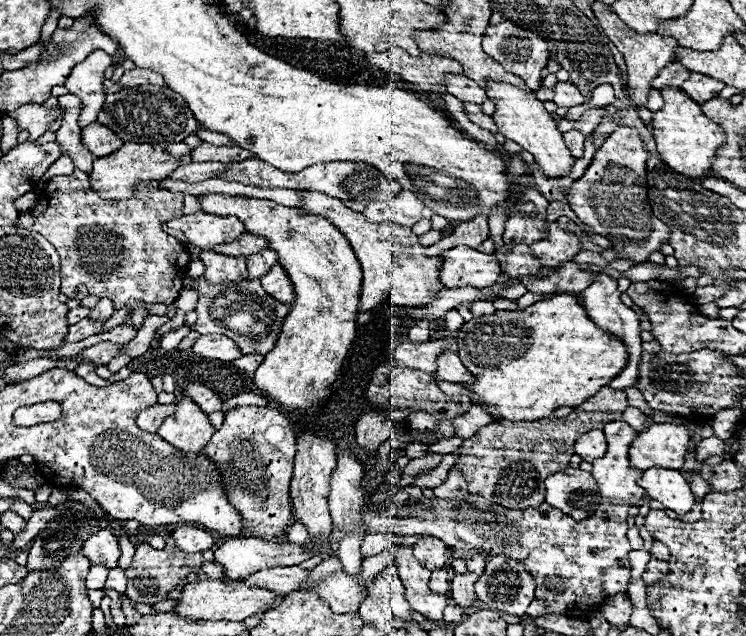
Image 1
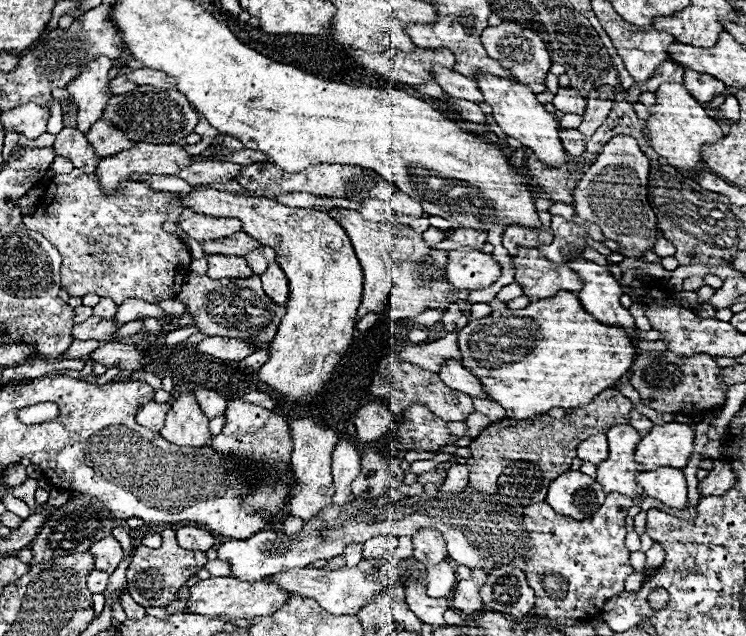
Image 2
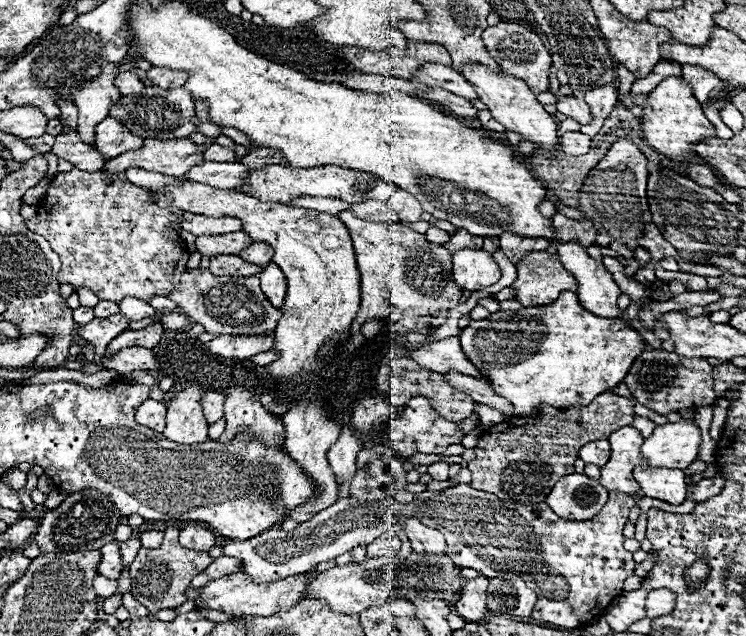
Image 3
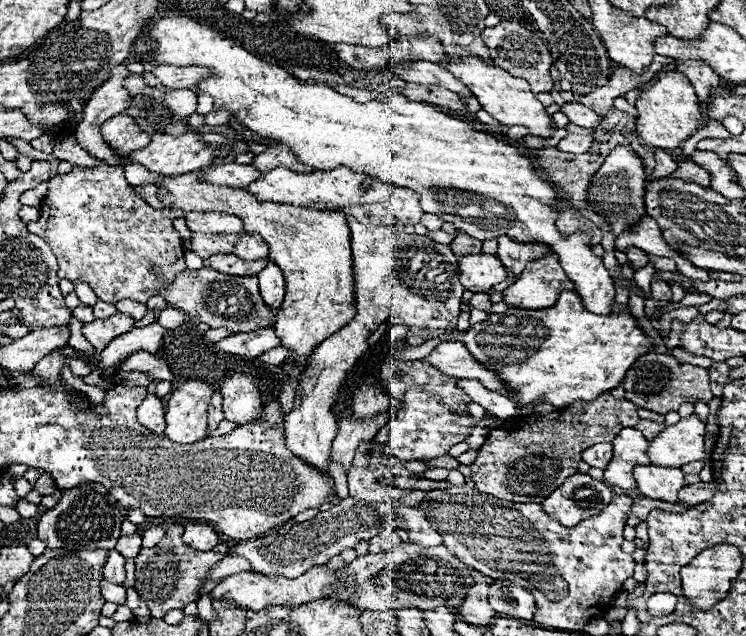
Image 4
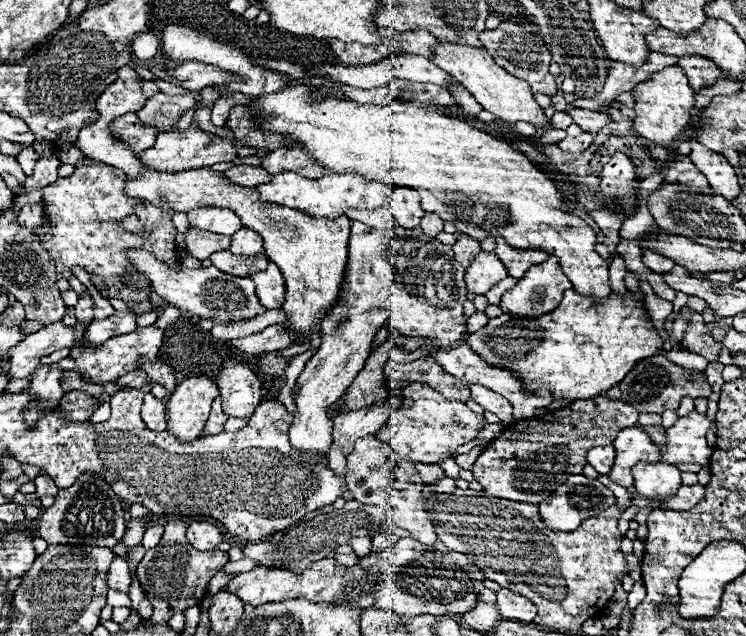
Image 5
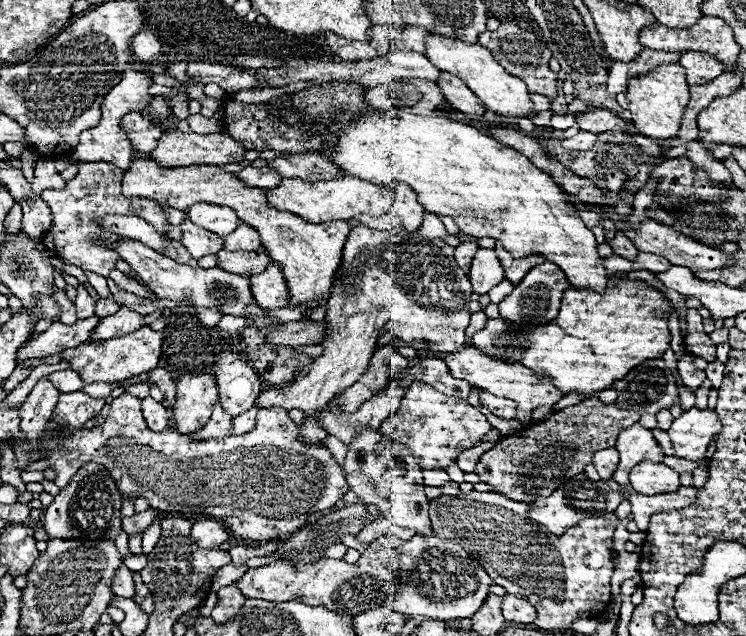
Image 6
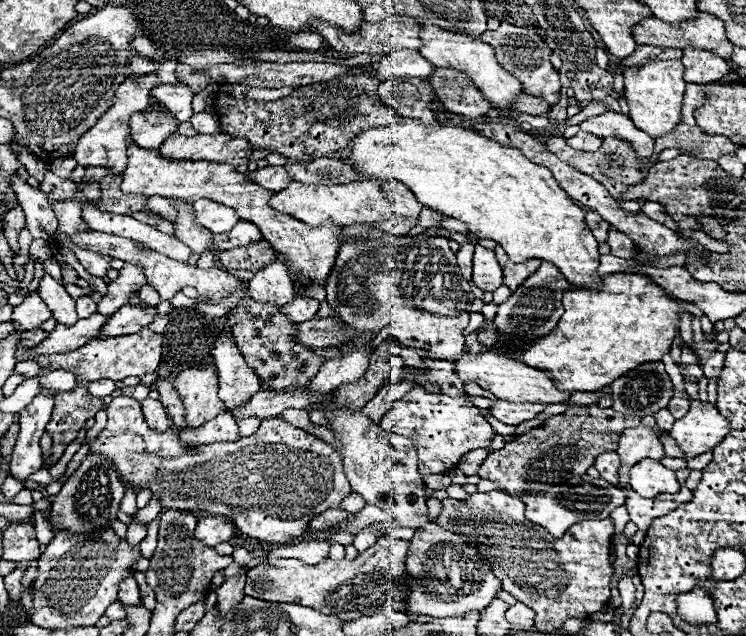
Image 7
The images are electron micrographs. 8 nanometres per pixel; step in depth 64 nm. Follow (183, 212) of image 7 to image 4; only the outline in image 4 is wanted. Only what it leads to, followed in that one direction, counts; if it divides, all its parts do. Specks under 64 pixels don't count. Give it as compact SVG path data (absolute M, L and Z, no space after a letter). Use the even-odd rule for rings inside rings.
M194 232L190 236L190 252L198 254L200 258L210 258L212 254L230 254L234 250L234 244L238 240L238 234L234 236L210 236Z

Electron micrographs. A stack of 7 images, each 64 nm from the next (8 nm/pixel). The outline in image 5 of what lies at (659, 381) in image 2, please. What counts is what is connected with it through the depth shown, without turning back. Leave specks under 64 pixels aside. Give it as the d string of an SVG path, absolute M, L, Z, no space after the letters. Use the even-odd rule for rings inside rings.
M656 354L656 356L640 360L628 372L628 376L622 382L618 382L618 388L622 392L622 396L620 396L622 402L634 406L638 412L652 412L652 414L662 414L664 410L678 410L680 398L686 396L686 394L692 396L692 398L710 396L712 394L710 384L706 382L706 378L698 378L696 382L688 382L684 378L684 368L674 364L674 362L670 362L662 354Z

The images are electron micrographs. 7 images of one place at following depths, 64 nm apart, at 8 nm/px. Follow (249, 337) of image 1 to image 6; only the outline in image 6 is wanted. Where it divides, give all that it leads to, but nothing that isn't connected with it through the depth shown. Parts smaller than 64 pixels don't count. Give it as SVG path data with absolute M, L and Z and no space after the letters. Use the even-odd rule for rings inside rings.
M124 238L118 240L114 244L114 250L118 252L118 256L128 262L142 278L144 284L148 284L152 288L152 292L158 298L166 298L166 300L182 300L182 298L190 298L194 302L194 306L204 306L204 308L220 308L222 314L232 314L232 316L242 316L246 304L252 304L254 298L250 294L250 282L244 276L226 272L222 268L194 268L188 264L178 264L162 254L158 254L152 248L146 248L144 244ZM184 290L192 290L190 294L184 294Z

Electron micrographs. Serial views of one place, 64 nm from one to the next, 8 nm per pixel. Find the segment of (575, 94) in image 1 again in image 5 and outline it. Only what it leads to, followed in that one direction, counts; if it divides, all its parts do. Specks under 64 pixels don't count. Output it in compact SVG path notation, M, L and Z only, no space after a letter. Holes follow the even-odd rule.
M572 108L568 112L574 122L584 130L584 132L600 132L604 126L608 126L612 120L610 120L610 114L606 112L592 112L592 110L584 110L584 108Z

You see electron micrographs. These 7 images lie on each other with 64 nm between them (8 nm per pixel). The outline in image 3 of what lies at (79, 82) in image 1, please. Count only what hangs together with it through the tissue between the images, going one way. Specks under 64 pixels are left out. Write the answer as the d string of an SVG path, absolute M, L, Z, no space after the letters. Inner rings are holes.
M104 64L102 74L90 82L86 82L80 92L74 94L74 104L78 106L78 136L96 148L94 130L96 126L108 118L108 112L114 102L122 98L120 90L114 86L118 76L116 64Z

